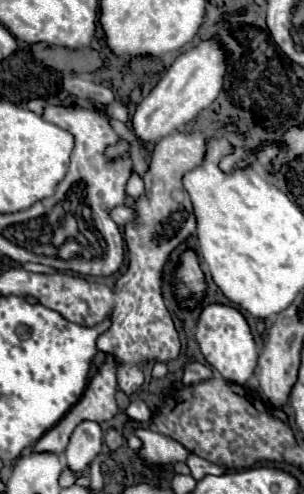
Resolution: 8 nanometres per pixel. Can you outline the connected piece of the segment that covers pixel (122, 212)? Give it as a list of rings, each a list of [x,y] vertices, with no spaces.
[[[115,206],[115,208],[109,212],[109,216],[111,216],[111,220],[113,220],[119,228],[123,228],[127,222],[131,222],[131,220],[135,218],[135,210],[129,208],[129,206]]]

